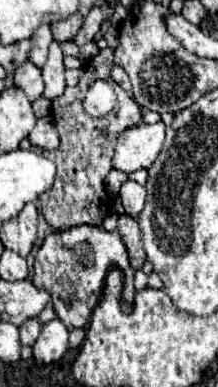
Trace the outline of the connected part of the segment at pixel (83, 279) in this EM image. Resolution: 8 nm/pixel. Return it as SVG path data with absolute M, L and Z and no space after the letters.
M74 226L64 232L52 232L44 238L36 260L32 284L50 294L52 306L56 310L58 320L64 322L68 330L84 328L92 316L92 310L100 302L104 280L108 270L118 268L124 274L122 300L134 300L134 270L128 264L128 252L122 244L118 232L106 232L102 226Z

